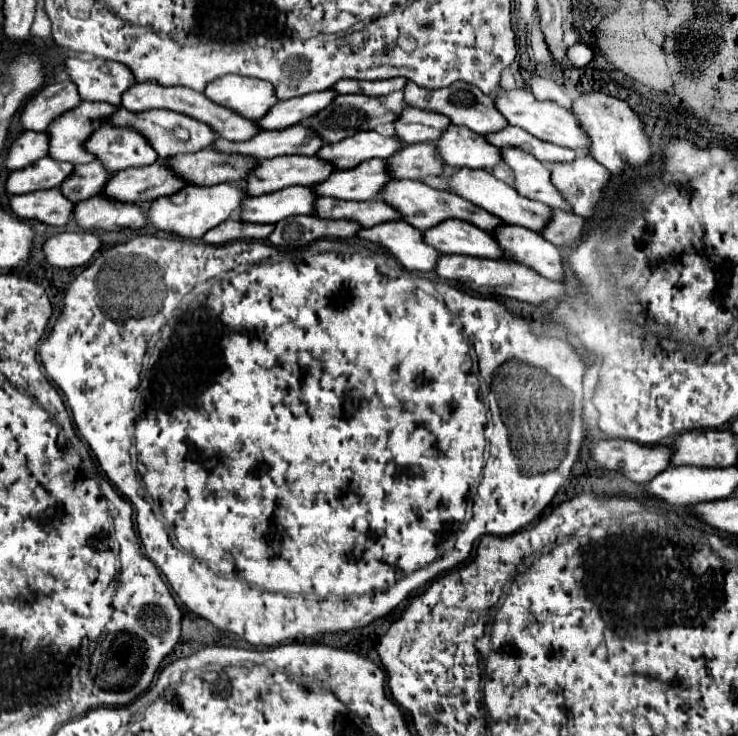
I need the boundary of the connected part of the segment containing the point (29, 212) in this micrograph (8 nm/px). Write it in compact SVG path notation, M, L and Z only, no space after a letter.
M57 187L47 191L31 191L25 195L11 195L9 207L19 219L41 221L57 227L65 227L73 211L73 203L67 201Z

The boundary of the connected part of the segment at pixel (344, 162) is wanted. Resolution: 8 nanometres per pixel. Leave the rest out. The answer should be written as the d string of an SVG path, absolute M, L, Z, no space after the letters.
M361 131L357 137L347 137L337 145L323 145L315 157L327 159L335 169L351 169L367 159L387 159L391 157L401 143L397 137L383 137L375 131Z

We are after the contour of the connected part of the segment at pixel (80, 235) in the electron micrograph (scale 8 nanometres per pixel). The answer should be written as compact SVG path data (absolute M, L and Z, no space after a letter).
M65 231L45 241L43 253L49 265L57 269L71 269L71 267L85 265L99 247L101 241L93 233Z

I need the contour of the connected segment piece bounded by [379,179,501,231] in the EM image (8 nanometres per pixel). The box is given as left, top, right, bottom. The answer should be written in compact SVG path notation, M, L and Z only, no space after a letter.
M391 179L385 189L381 191L381 201L385 201L387 205L391 205L393 209L397 209L401 213L401 219L405 219L405 223L413 225L419 231L427 231L431 227L435 227L437 223L445 221L445 219L463 219L469 221L473 225L477 225L483 231L493 231L497 225L501 225L501 219L485 213L481 207L465 201L463 197L449 193L449 191L439 191L439 189L431 189L427 185L423 185L421 181L411 181L411 179Z

